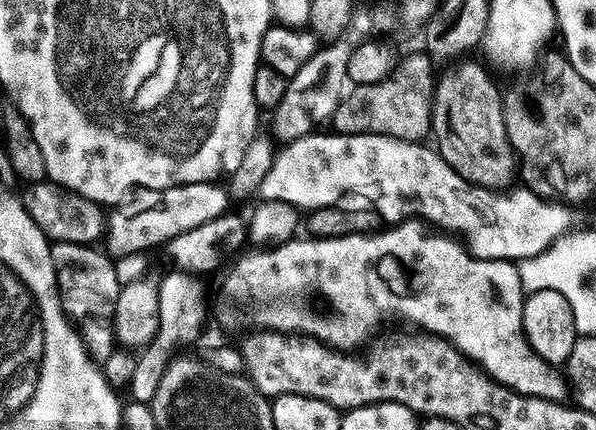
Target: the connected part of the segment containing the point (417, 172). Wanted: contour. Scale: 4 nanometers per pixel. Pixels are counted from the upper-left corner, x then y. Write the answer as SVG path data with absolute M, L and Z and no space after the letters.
M310 134L286 143L274 155L271 170L263 174L263 180L255 190L261 200L287 202L298 210L328 208L336 205L344 196L358 196L373 211L381 215L382 221L400 222L410 218L420 218L430 225L438 224L438 229L464 238L467 247L481 260L512 260L520 262L548 251L570 231L574 209L564 202L545 200L536 196L531 189L513 186L508 190L480 188L467 182L432 147L412 140L396 140L390 136L375 134Z

